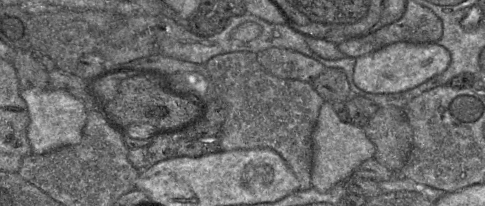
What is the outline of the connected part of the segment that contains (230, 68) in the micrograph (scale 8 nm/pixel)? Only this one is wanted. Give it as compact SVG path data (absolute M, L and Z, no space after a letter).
M230 52L212 57L205 67L211 76L217 97L227 107L227 116L222 124L219 144L221 151L236 149L271 148L287 163L299 182L299 190L308 190L311 185L313 166L312 133L316 126L320 108L325 102L311 83L282 79L268 73L257 61L254 52Z

